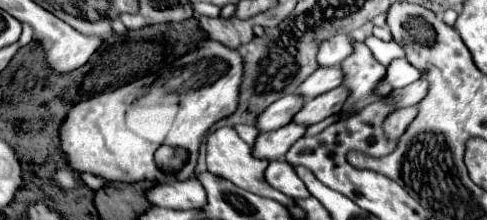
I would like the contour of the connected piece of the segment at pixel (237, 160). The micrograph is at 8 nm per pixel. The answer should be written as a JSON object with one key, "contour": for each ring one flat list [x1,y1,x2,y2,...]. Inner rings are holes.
{"contour":[[218,128,216,132,206,136,206,164,208,164,208,172,232,180,236,186,240,186,242,190,248,190,252,194,260,194,266,198,272,198,280,204,294,204,292,198,284,196,282,192,274,190,266,180,264,180,264,170,268,166,266,160,258,160,250,154,250,146,236,134,234,128]]}

